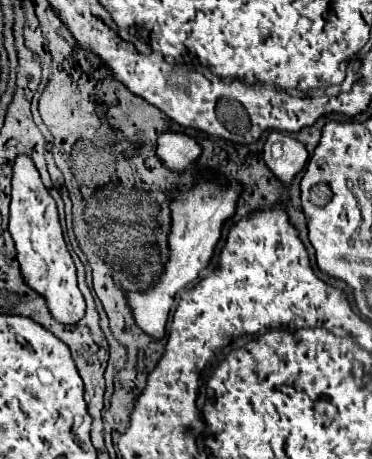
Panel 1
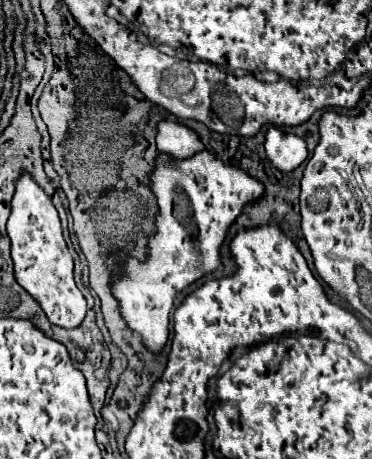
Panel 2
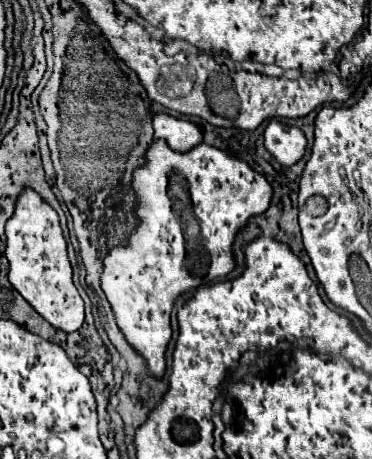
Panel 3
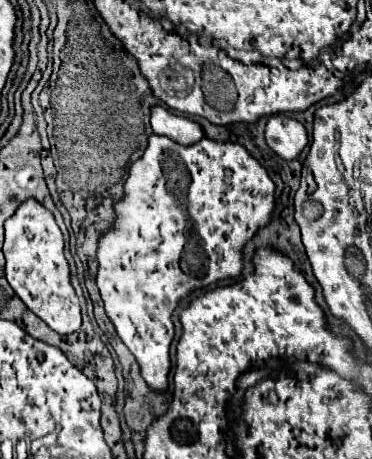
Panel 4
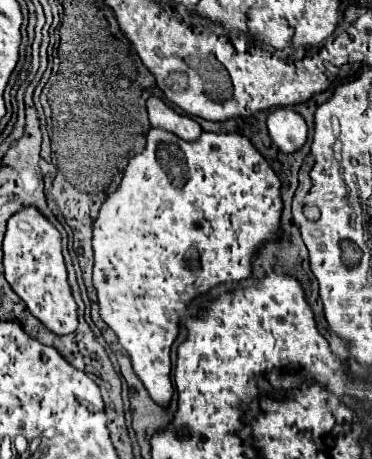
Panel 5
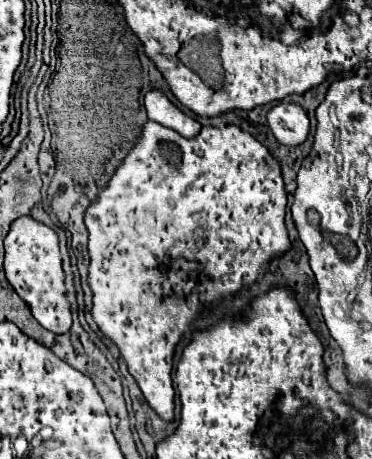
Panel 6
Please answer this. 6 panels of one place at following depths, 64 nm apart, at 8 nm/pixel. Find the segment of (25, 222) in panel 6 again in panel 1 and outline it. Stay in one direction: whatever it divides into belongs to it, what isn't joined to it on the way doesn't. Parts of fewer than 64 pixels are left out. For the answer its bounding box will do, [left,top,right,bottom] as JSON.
[8,156,86,324]

